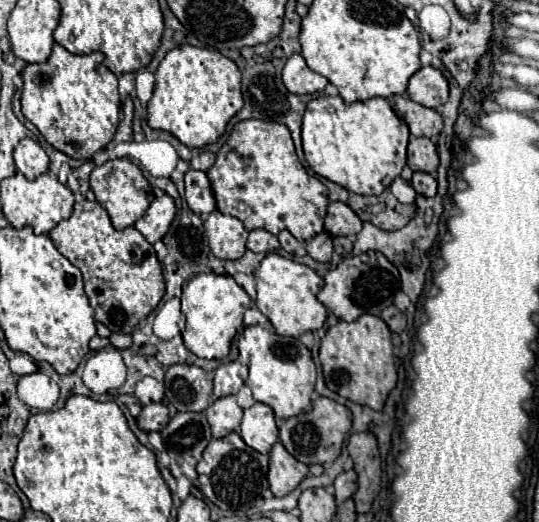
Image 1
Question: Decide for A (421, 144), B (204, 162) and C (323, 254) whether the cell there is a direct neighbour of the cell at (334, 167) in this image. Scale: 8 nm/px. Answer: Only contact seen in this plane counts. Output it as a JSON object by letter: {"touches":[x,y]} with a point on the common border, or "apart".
{"A":{"touches":[406,150]},"B":"apart","C":"apart"}

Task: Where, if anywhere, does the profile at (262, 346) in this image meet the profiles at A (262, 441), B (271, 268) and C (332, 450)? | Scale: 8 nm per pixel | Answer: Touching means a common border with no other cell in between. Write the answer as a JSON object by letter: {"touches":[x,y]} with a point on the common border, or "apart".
{"A":{"touches":[270,407]},"B":{"touches":[272,324]},"C":{"touches":[299,413]}}

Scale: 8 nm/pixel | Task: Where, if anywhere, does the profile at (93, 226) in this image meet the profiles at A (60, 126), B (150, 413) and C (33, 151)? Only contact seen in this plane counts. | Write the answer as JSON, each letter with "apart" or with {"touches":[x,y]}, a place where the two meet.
{"A":"apart","B":"apart","C":"apart"}

